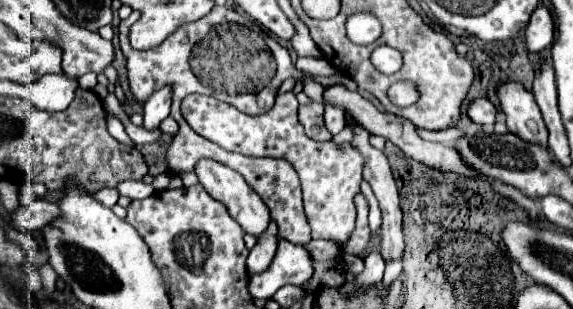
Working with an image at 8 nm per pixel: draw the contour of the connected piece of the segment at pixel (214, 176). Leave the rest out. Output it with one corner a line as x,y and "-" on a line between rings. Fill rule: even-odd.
202,160
196,168
196,176
200,180
200,184
206,188
206,192
210,196
214,196
216,202
224,204
226,210
230,212
230,216
242,226
242,230
246,234
252,234
254,238
260,238
270,222
270,212
266,208
266,204
252,192
252,188
242,180
242,176
238,176
238,172
218,164
218,162
210,162
210,160

